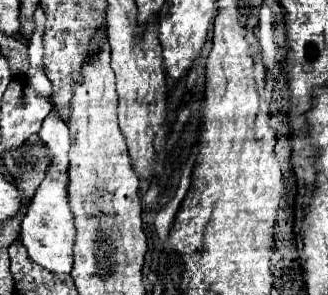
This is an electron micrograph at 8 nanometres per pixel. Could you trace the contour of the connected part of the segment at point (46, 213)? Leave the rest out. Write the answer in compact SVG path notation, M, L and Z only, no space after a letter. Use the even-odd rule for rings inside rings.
M51 111L47 115L47 119L43 119L43 127L39 131L39 137L47 143L49 147L49 155L53 159L53 165L47 171L47 177L43 179L43 183L39 185L39 189L35 191L29 209L21 221L21 231L19 231L19 239L23 243L23 247L27 247L29 259L41 267L45 267L51 273L71 273L73 267L73 237L75 237L75 227L73 227L73 217L67 205L67 153L69 153L69 129L63 123L63 119L59 119L59 115L55 115L55 111Z

